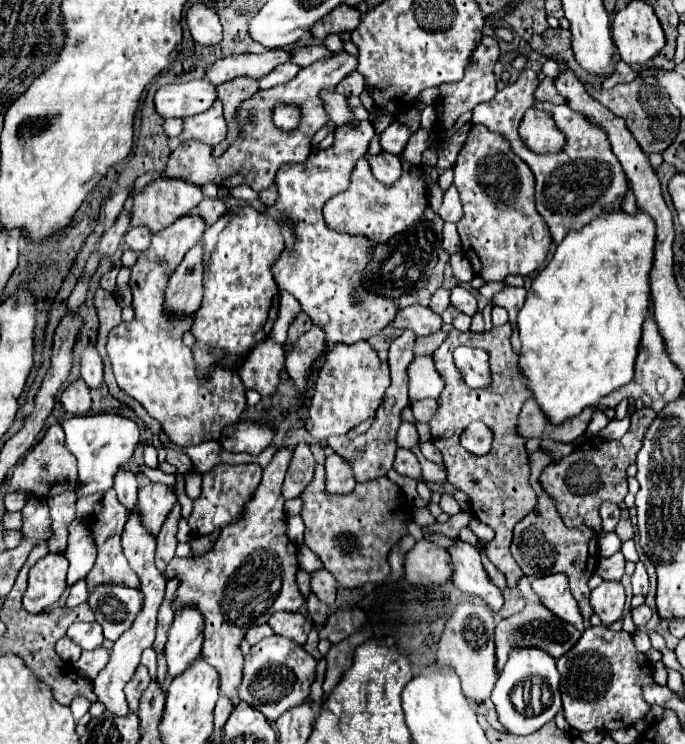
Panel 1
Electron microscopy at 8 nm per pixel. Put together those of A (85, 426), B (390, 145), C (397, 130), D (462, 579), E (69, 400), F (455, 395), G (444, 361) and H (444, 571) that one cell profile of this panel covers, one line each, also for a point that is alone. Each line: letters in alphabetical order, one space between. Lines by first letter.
A
B C
D
E
F G
H

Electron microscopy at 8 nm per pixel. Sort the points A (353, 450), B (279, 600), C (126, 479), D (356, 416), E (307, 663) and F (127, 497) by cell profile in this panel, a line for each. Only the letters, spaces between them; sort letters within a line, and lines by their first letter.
A
B
C F
D
E

